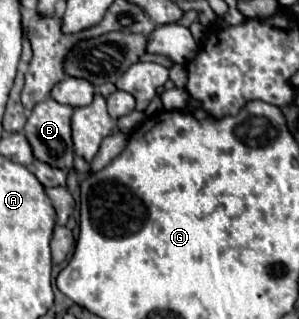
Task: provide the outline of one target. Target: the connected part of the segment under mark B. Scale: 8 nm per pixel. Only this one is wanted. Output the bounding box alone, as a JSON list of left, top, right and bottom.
[25,98,75,170]

